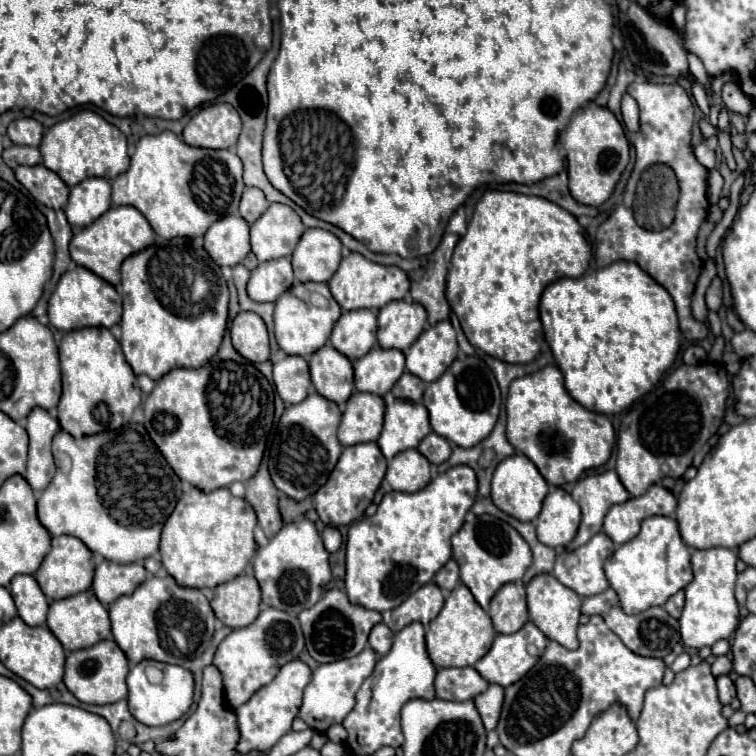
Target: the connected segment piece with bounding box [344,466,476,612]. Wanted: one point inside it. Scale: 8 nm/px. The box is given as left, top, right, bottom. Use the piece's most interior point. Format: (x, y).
(388, 555)

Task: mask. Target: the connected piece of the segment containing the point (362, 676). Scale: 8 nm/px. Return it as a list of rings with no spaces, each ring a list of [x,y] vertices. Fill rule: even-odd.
[[[366,646],[354,658],[338,660],[332,664],[320,664],[312,674],[312,680],[304,688],[304,702],[300,706],[298,718],[302,718],[312,730],[316,730],[320,734],[324,734],[332,724],[340,724],[348,716],[348,712],[354,708],[354,704],[356,704],[354,696],[356,696],[360,684],[372,674],[376,660],[378,660],[376,652],[370,646]]]

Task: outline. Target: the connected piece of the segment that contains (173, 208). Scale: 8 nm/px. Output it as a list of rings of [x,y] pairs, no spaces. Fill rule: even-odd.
[[[170,130],[142,136],[136,142],[136,152],[130,158],[128,172],[112,180],[112,204],[116,206],[130,204],[138,208],[150,222],[152,230],[166,240],[170,240],[172,236],[202,236],[210,228],[210,224],[238,212],[242,192],[244,192],[242,160],[234,152],[188,146],[182,138],[178,138]]]

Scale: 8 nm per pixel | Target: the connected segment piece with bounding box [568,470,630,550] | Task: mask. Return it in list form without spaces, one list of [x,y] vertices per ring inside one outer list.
[[[614,470],[580,478],[570,494],[582,510],[582,520],[578,534],[568,544],[568,550],[576,550],[580,544],[586,544],[596,532],[602,530],[602,522],[608,508],[614,504],[622,504],[630,498],[630,492],[622,486]]]

